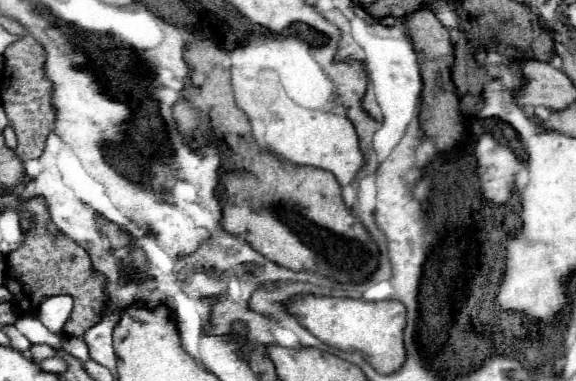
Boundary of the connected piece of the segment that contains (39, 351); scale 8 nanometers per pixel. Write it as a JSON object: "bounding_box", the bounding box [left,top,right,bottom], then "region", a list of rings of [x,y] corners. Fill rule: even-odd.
{"bounding_box":[32,345,56,361],"region":[[[32,345],[32,357],[36,361],[44,361],[56,356],[56,351],[48,345]]]}

